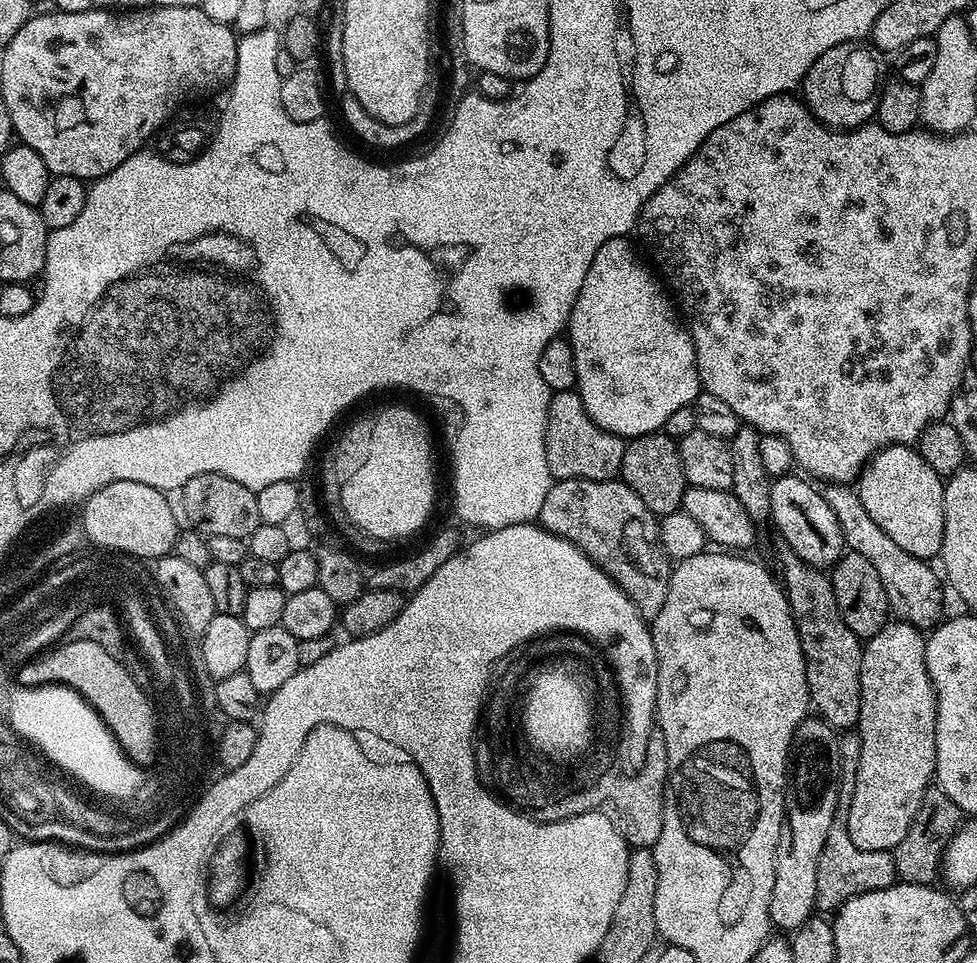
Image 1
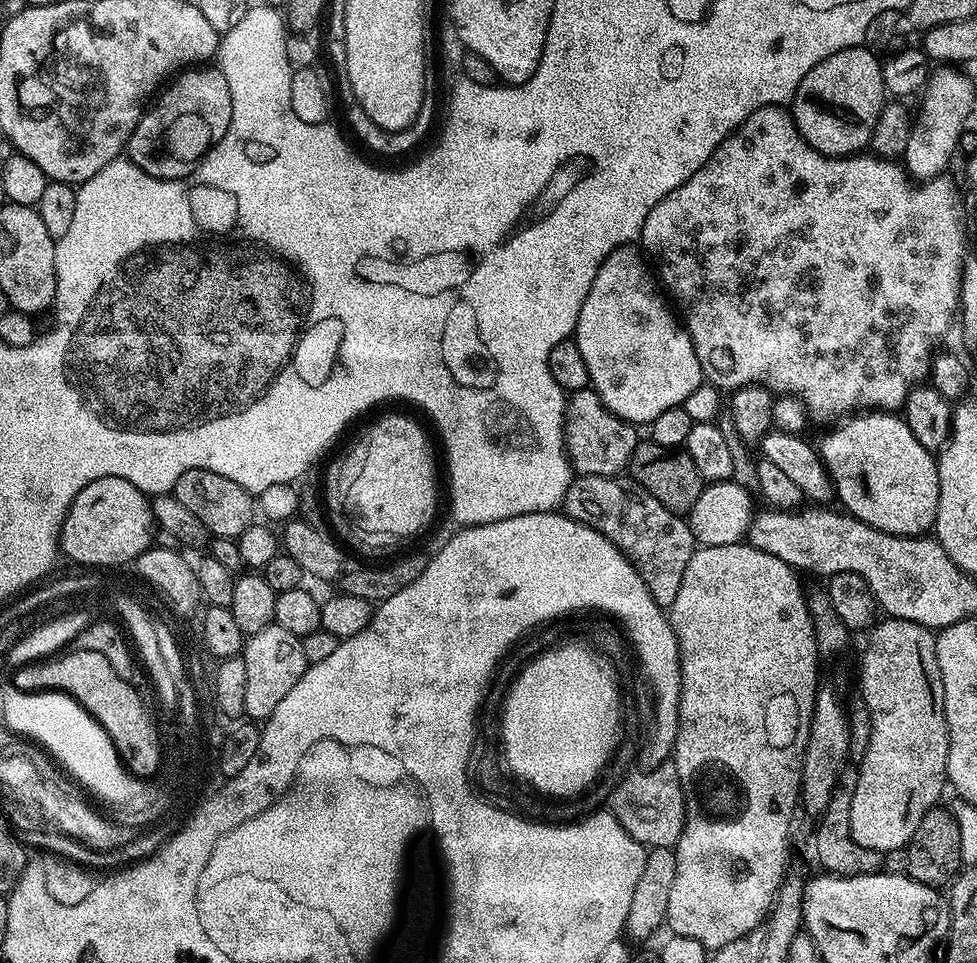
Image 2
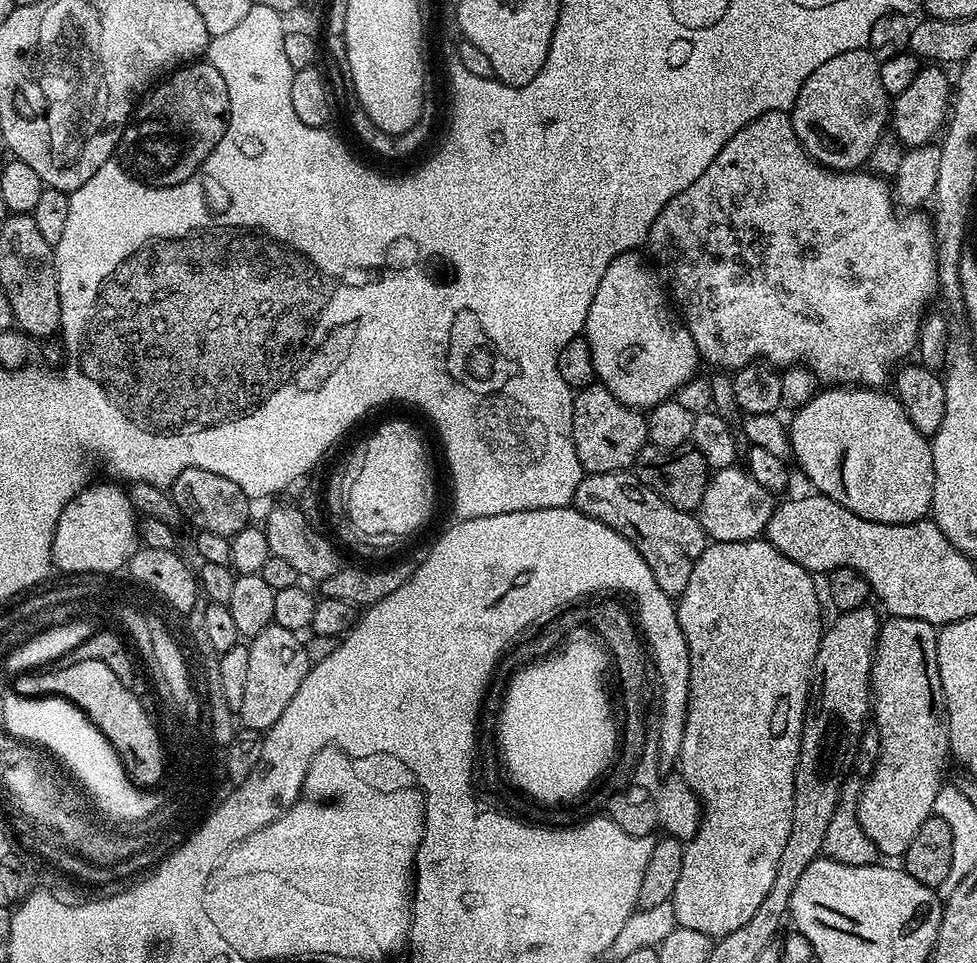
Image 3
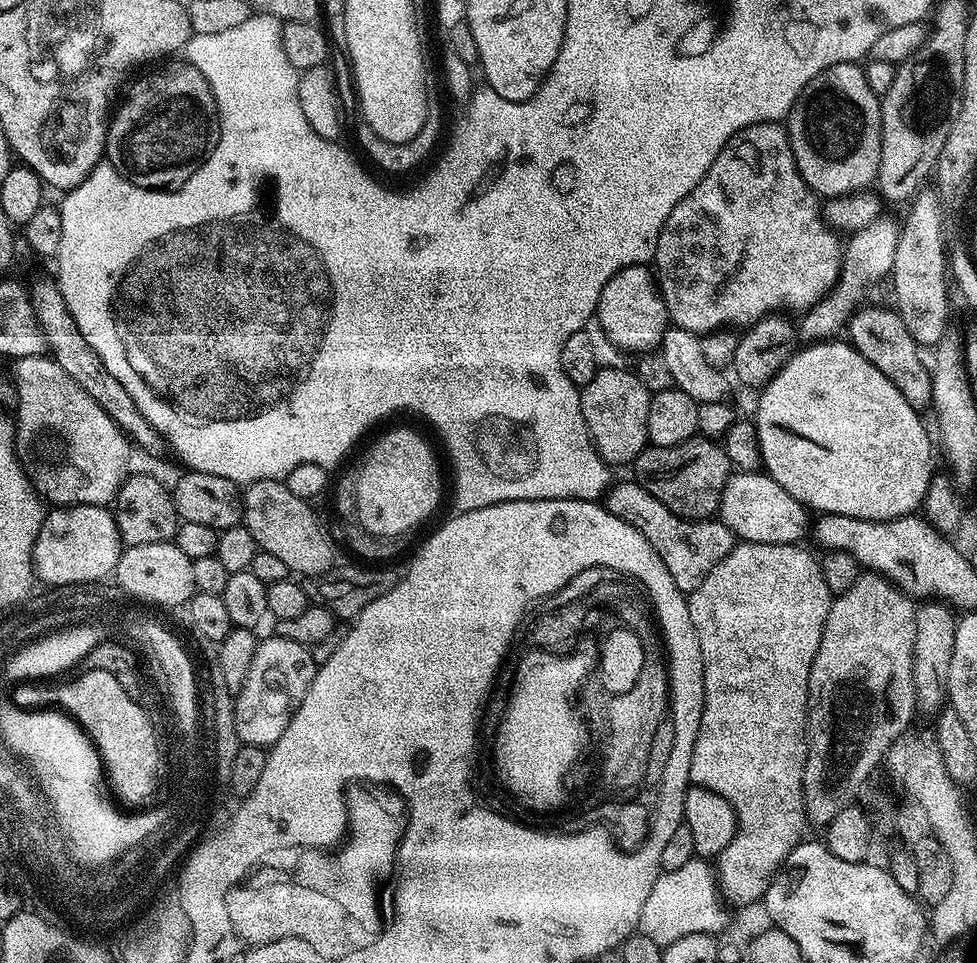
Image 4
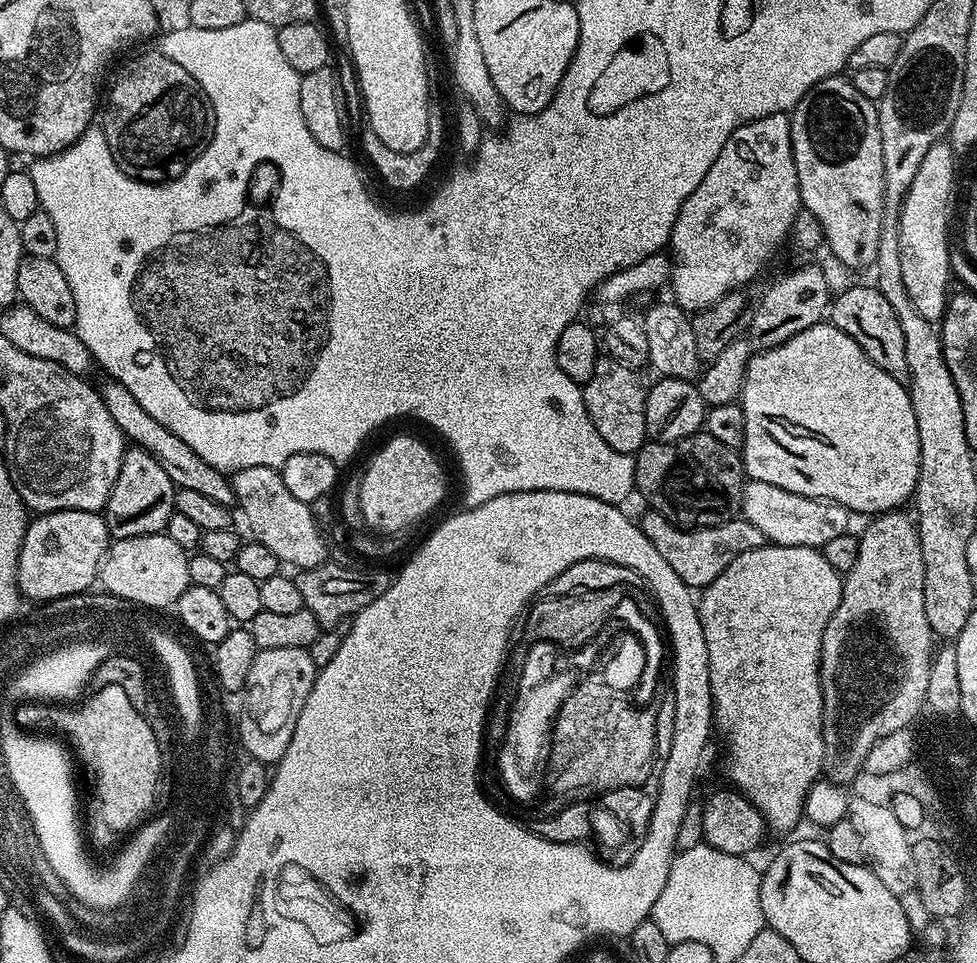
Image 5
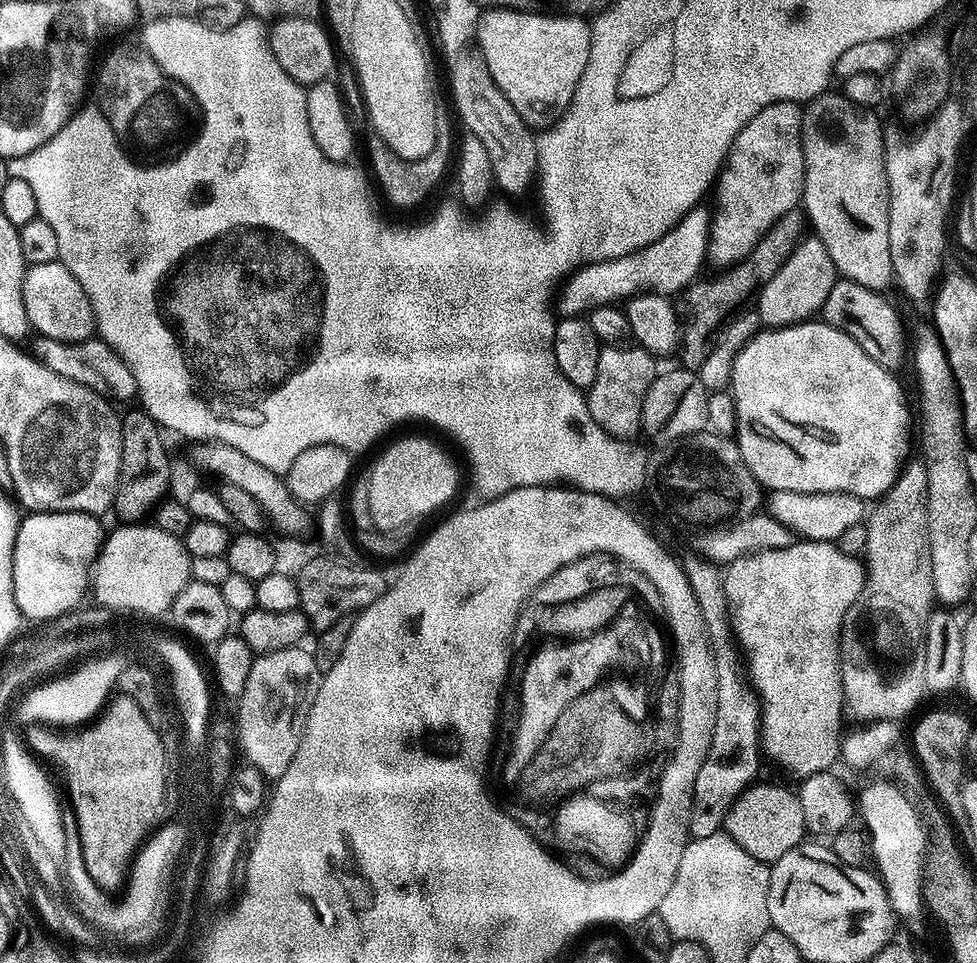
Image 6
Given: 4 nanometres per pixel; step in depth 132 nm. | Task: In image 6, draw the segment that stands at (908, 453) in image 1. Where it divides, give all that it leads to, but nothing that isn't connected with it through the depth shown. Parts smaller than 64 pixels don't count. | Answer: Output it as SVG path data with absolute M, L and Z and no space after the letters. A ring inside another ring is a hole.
M805 322L792 324L788 328L768 328L757 332L756 337L736 355L730 385L736 403L734 439L756 481L772 492L845 492L861 496L865 502L872 502L883 496L890 490L890 486L900 474L900 469L904 467L904 451L908 448L908 404L904 401L904 392L900 389L899 382L892 376L895 375L889 369L878 366L878 362L874 362L874 358L870 358L870 354L866 354L866 350L862 350L862 346L854 342L854 338L850 338L842 329L831 328L823 322Z

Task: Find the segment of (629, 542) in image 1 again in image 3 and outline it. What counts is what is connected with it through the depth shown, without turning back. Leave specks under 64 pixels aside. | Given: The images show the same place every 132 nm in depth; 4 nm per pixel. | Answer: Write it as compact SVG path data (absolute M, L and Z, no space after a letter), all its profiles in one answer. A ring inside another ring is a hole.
M631 471L589 472L578 482L574 507L577 512L600 520L618 534L622 534L646 558L650 574L666 590L666 594L678 598L690 582L694 562L704 552L706 537L699 519L691 512L683 512L670 502L658 498Z

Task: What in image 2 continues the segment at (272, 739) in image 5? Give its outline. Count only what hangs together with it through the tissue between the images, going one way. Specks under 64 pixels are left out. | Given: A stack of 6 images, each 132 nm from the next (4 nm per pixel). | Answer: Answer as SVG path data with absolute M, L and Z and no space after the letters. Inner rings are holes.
M273 622L266 630L258 630L258 634L245 639L242 655L246 662L244 716L252 722L263 722L272 717L278 702L290 694L298 678L302 678L308 669L308 659L302 654L302 639Z

